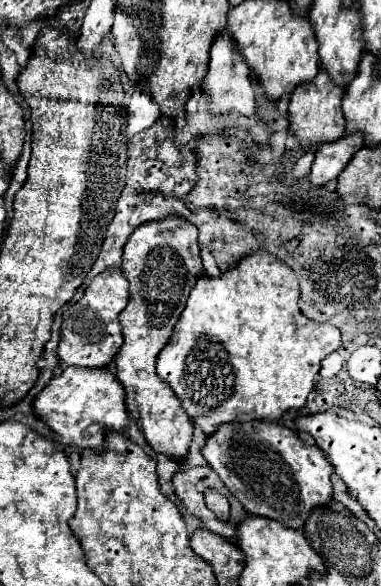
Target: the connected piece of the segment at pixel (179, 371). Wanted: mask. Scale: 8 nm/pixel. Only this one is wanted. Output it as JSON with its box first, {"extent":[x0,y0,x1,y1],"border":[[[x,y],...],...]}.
{"extent":[157,252,341,436],"border":[[[255,252],[247,258],[243,258],[235,268],[231,268],[229,272],[223,272],[219,278],[209,278],[205,274],[199,276],[195,288],[189,294],[187,306],[173,330],[169,344],[161,350],[161,354],[157,358],[157,374],[163,382],[169,384],[169,388],[181,400],[181,406],[185,408],[187,416],[193,420],[193,424],[197,424],[205,432],[205,436],[211,436],[213,432],[217,432],[217,426],[227,424],[227,422],[279,422],[285,412],[301,410],[305,406],[309,392],[315,388],[321,360],[327,358],[331,352],[335,352],[341,346],[341,334],[331,324],[317,324],[317,322],[305,318],[297,306],[299,296],[301,296],[301,292],[299,292],[299,282],[297,282],[295,272],[291,268],[287,268],[283,262],[279,262],[275,256],[271,256],[269,252]]]}

